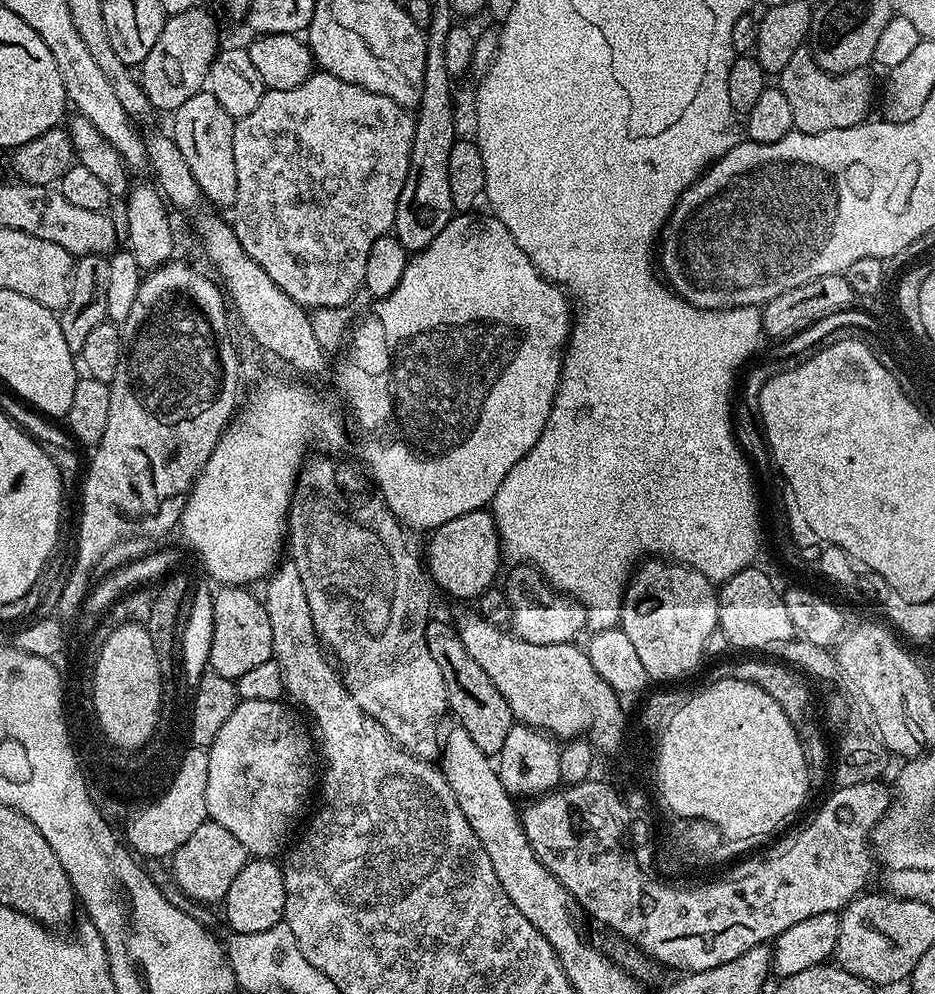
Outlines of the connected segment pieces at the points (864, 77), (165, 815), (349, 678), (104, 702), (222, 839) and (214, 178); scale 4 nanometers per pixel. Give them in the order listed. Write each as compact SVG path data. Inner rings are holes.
M807 47L794 50L790 62L778 74L778 86L782 94L786 94L786 102L790 102L790 114L794 114L793 129L806 134L826 134L826 130L846 130L850 126L865 123L873 115L874 97L878 88L872 85L872 76L867 67L855 68L849 72L823 72L814 62L811 51Z
M205 749L192 752L185 760L183 772L180 772L179 779L176 780L175 787L168 796L154 808L149 808L144 812L136 824L132 825L132 843L136 844L143 852L168 852L168 849L175 848L176 845L185 842L185 837L192 829L196 828L202 818L208 815L206 806L206 778L210 774L210 762Z
M320 454L317 460L309 459L301 467L296 476L296 485L292 491L292 506L288 510L288 522L286 525L286 540L292 544L292 556L290 562L298 570L298 578L302 578L302 590L306 590L306 602L310 604L310 618L314 622L314 630L320 637L321 645L325 649L332 648L331 655L338 665L338 671L344 681L346 690L358 706L370 718L377 720L386 730L386 734L392 736L392 741L400 748L414 754L419 760L435 761L442 752L442 728L440 732L440 719L449 715L448 695L446 694L446 682L442 678L442 670L438 670L438 662L430 658L430 650L426 647L426 626L430 619L428 611L432 608L433 585L426 571L425 565L408 549L404 541L405 529L396 516L384 505L384 498L374 487L371 479L366 475L365 469L359 463L351 464L348 460L335 460L335 455Z
M143 623L118 624L94 656L91 674L96 678L96 703L90 706L91 711L104 719L104 728L112 740L138 742L147 732L154 732L161 691L160 659Z
M226 826L200 828L192 839L186 841L182 850L178 850L178 855L170 863L170 868L177 873L178 886L181 893L189 896L189 901L199 902L205 906L212 906L223 901L224 895L230 890L234 878L238 878L238 870L246 866L249 862L249 854L226 830Z
M201 90L192 97L186 99L178 108L171 113L172 130L170 137L177 144L178 150L182 152L182 157L186 158L186 163L190 168L190 173L194 176L194 181L200 187L200 195L205 201L209 200L216 208L231 209L232 203L238 198L238 170L234 170L234 126L236 120L222 110L218 98L207 90Z

